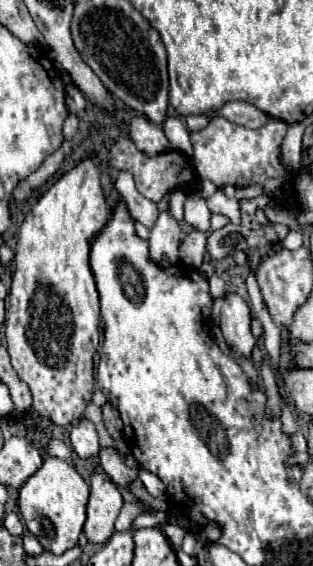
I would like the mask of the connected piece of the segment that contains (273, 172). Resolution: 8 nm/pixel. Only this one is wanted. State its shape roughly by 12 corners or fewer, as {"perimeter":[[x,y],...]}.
{"perimeter":[[223,117],[191,133],[195,169],[215,185],[263,183],[291,199],[279,145],[287,123]]}

